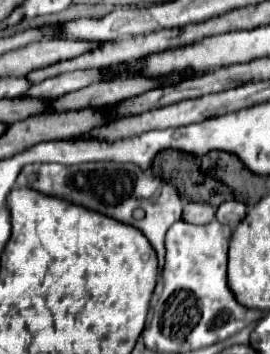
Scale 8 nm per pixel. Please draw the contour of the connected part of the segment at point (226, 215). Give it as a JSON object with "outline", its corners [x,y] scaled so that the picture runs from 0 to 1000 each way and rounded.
{"outline":[[[841,568],[826,573],[804,602],[796,602],[796,619],[826,636],[848,636],[848,641],[878,641],[900,619],[907,619],[907,579],[885,573],[885,568]]]}

